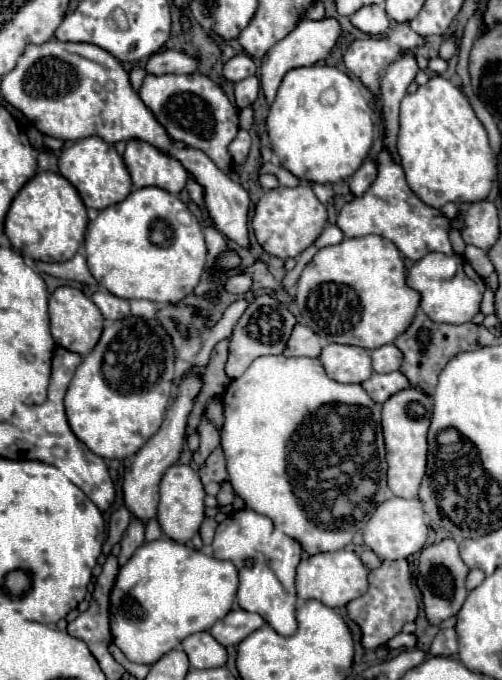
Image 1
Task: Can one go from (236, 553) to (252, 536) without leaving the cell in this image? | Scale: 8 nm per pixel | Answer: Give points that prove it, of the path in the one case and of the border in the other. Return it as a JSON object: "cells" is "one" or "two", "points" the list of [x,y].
{"cells":"one","points":[[245,546]]}

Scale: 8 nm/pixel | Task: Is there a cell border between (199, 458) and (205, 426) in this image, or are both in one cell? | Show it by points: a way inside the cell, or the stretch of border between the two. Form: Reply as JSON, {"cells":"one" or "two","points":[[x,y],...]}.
{"cells":"one","points":[[201,458]]}

